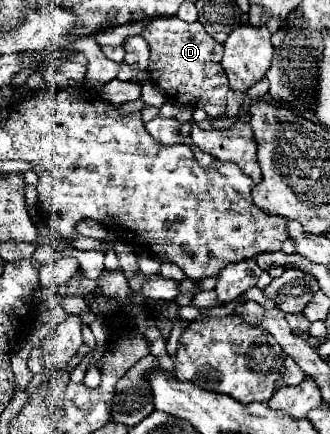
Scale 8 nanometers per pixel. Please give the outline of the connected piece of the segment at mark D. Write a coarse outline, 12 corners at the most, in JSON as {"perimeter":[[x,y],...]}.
{"perimeter":[[156,17],[140,33],[170,101],[226,111],[222,45],[204,25]]}

